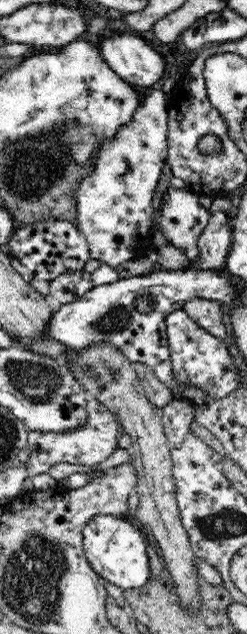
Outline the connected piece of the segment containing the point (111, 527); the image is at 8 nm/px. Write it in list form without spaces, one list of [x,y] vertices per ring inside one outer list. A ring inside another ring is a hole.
[[[99,515],[86,524],[83,532],[83,551],[96,574],[122,591],[140,589],[151,578],[150,558],[144,541],[146,536],[122,517]]]

